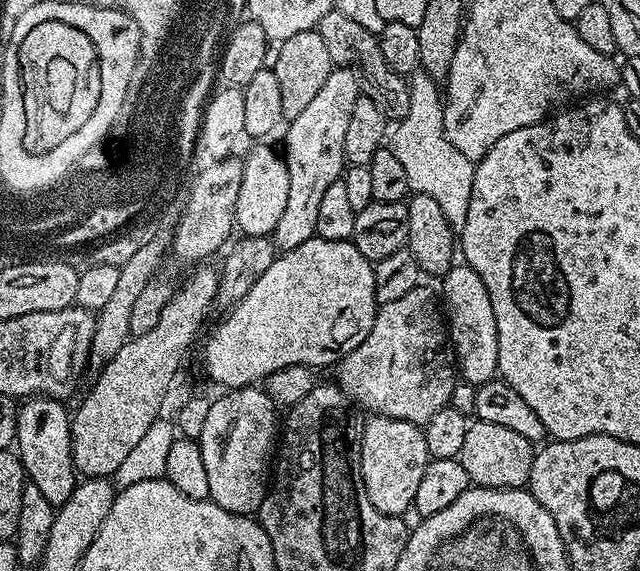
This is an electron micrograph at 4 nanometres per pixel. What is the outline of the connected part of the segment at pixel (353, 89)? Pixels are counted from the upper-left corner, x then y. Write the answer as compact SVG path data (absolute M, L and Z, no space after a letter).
M336 66L329 73L325 85L313 97L313 102L296 119L286 124L287 172L289 173L289 197L285 200L285 210L277 229L273 232L273 242L280 252L297 249L305 241L316 238L317 212L321 206L321 196L329 190L329 185L340 182L345 170L343 150L345 132L349 129L349 116L353 105L357 105L361 94L361 80L350 67Z

